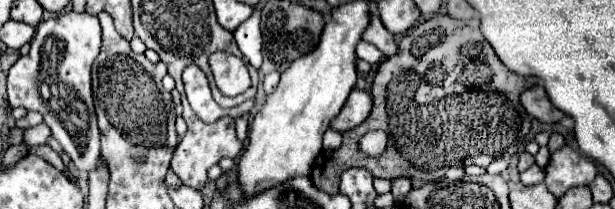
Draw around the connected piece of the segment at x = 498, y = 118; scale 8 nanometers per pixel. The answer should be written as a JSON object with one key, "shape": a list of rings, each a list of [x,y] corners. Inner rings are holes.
{"shape":[[[434,16],[434,18],[426,20],[426,22],[422,22],[422,24],[414,26],[414,28],[410,28],[410,30],[404,34],[404,38],[400,40],[398,52],[396,52],[394,56],[388,56],[388,58],[378,66],[378,70],[376,70],[376,76],[374,76],[374,82],[372,82],[374,106],[372,106],[370,116],[368,116],[358,128],[348,130],[348,132],[342,134],[344,140],[342,140],[342,146],[340,146],[338,150],[322,150],[322,152],[318,154],[318,158],[316,158],[316,162],[314,162],[314,168],[312,168],[312,184],[314,184],[316,188],[324,190],[324,192],[328,192],[328,188],[338,188],[338,184],[340,184],[340,174],[342,174],[344,170],[352,168],[352,166],[368,168],[376,178],[394,180],[394,178],[390,178],[390,134],[392,134],[392,162],[394,162],[394,158],[398,160],[398,162],[396,162],[396,174],[394,174],[396,178],[398,178],[398,176],[408,176],[410,180],[436,182],[436,180],[440,180],[440,178],[444,176],[446,168],[450,168],[450,166],[462,166],[462,168],[464,168],[464,166],[470,166],[470,164],[478,164],[478,166],[484,166],[484,168],[486,168],[492,160],[502,158],[504,154],[508,154],[508,156],[516,154],[516,152],[526,144],[526,134],[530,132],[530,118],[528,118],[526,110],[524,110],[522,104],[520,104],[520,94],[522,94],[522,90],[526,90],[526,88],[532,86],[534,82],[532,82],[530,78],[526,78],[526,76],[520,76],[520,74],[510,72],[510,70],[500,62],[500,58],[496,56],[496,52],[494,52],[492,46],[488,44],[488,40],[482,36],[482,32],[480,32],[478,26],[480,26],[480,20],[478,20],[478,18],[472,18],[472,20],[468,20],[468,22],[462,22],[462,20],[456,20],[456,18],[450,18],[450,16]],[[368,130],[384,130],[384,132],[388,134],[388,148],[386,148],[380,156],[364,156],[364,154],[358,150],[358,138],[364,136],[364,132],[368,132]]]}

